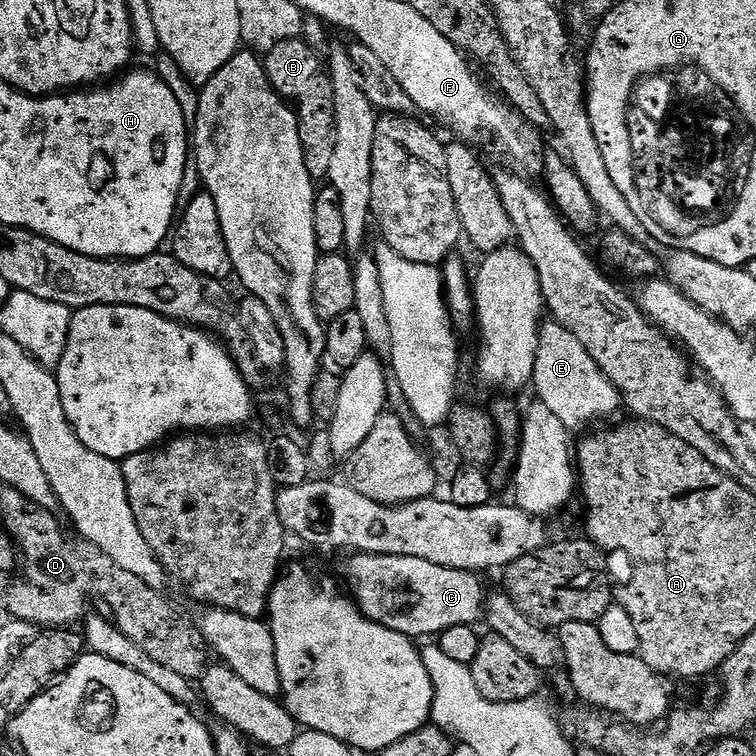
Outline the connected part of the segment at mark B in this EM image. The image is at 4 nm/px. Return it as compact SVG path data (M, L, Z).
M297 38L278 42L278 46L274 46L274 50L270 50L263 57L262 63L273 90L289 105L294 106L298 117L298 134L302 138L305 157L332 156L336 141L334 94L321 53L315 52L302 38Z

